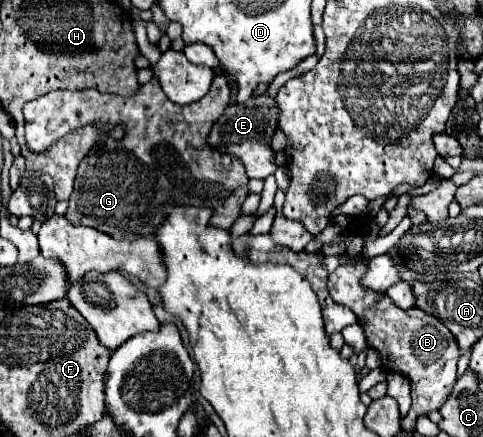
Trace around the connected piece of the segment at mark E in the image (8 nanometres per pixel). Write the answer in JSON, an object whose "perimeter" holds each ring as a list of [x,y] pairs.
{"perimeter":[[[268,93],[252,95],[244,103],[230,103],[224,109],[222,117],[212,125],[212,129],[208,133],[208,145],[212,149],[218,149],[220,153],[238,157],[250,179],[264,179],[276,171],[274,151],[272,151],[270,143],[272,143],[272,135],[278,129],[278,117],[280,117],[278,103]]]}

